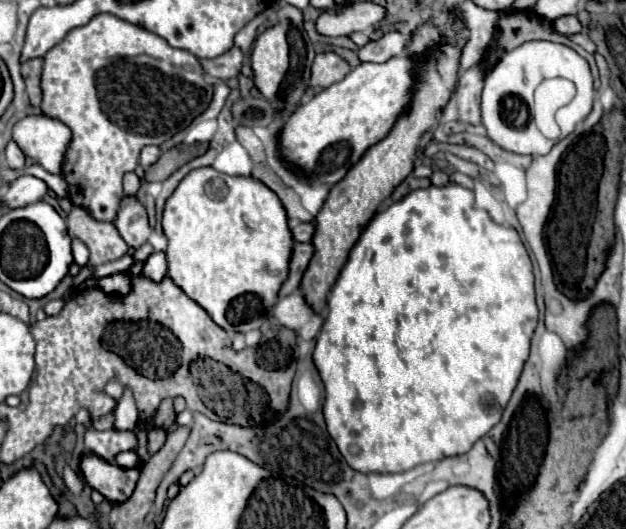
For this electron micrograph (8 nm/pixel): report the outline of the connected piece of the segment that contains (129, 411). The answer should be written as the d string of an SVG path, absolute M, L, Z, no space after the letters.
M129 388L123 392L123 404L115 410L115 428L117 430L131 430L137 424L137 406Z

